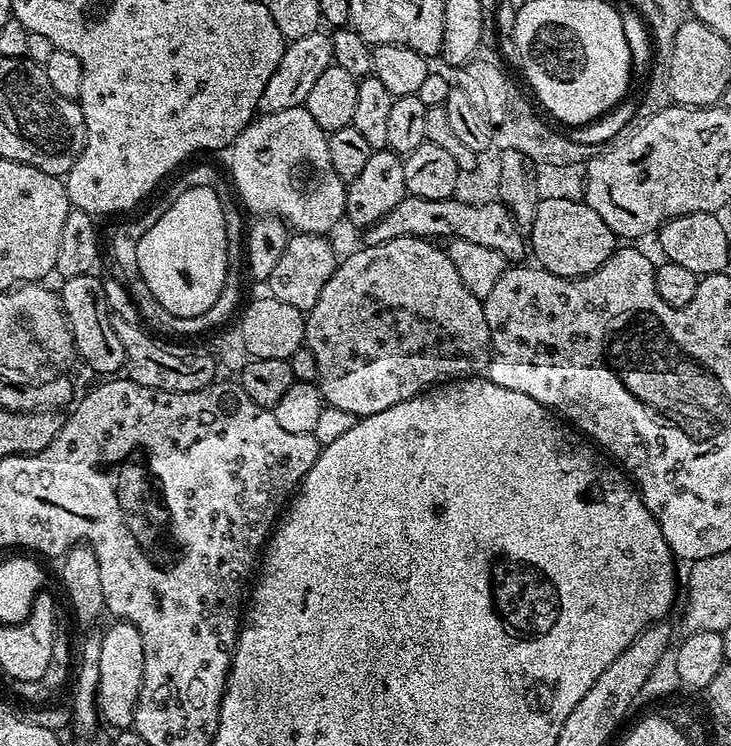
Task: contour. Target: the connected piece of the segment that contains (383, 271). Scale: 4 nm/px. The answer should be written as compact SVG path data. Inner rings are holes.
M423 236L390 238L390 242L360 246L357 252L350 253L345 260L343 257L337 263L330 282L322 286L322 294L318 294L318 302L314 302L314 306L306 313L304 322L304 344L314 354L314 362L318 362L316 380L327 407L346 410L358 418L378 414L382 410L390 410L390 406L398 406L398 402L406 402L420 395L421 392L441 382L476 378L487 369L492 343L490 330L486 326L486 314L481 297L470 294L470 290L466 290L462 278L458 278L458 270L454 270L454 262L450 262L447 251L436 244L439 243Z

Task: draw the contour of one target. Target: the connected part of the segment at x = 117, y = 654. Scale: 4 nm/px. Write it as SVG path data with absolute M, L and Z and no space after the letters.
M112 622L104 628L102 638L102 656L99 659L99 673L96 704L99 719L109 724L113 730L131 729L134 710L138 706L138 694L144 677L144 651L142 634L133 624Z

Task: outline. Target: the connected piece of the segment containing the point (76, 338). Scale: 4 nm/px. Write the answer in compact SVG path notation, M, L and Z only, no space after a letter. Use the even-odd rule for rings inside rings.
M96 274L87 276L70 276L58 288L60 308L68 320L68 329L72 331L72 346L77 357L81 356L96 372L116 374L125 367L126 361L122 342L118 342L118 334L114 334L112 325L113 313L108 312L108 296L104 293L104 284Z

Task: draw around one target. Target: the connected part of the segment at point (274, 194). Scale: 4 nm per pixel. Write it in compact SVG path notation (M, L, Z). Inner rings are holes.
M301 106L257 115L242 130L242 134L236 136L236 141L231 144L228 154L232 184L236 187L241 202L250 211L256 212L252 214L275 216L296 232L317 234L331 233L331 228L339 220L345 219L344 207L348 193L346 182L330 162L328 133L322 130L322 126L318 126L318 122L314 122L314 118L310 118L307 108Z

